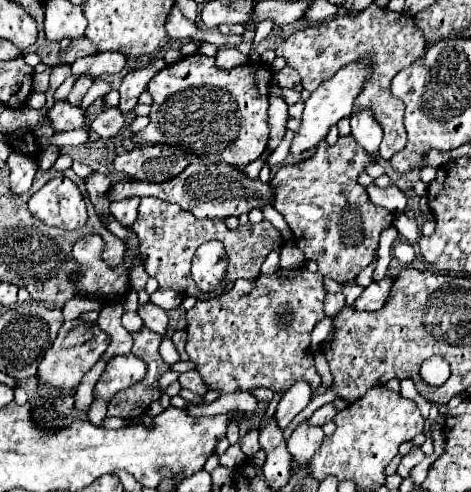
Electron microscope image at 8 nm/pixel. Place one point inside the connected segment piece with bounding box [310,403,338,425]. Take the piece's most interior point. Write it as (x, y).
(326, 413)

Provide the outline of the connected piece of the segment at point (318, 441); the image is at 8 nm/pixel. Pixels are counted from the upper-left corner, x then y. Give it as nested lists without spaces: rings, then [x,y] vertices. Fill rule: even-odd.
[[[302,421],[292,437],[288,439],[288,451],[292,455],[292,459],[298,463],[298,465],[306,465],[312,455],[318,451],[318,447],[322,445],[322,427],[316,427],[316,425],[310,425],[308,421]]]

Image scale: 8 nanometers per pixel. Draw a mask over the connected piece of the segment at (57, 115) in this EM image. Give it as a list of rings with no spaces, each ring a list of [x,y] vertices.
[[[56,101],[48,113],[48,119],[58,133],[84,127],[84,111],[80,107],[70,105],[68,101]]]

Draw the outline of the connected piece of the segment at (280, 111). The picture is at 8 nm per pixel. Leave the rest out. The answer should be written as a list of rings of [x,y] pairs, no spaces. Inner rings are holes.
[[[273,94],[268,98],[268,122],[270,125],[270,135],[267,149],[272,152],[278,147],[286,133],[286,122],[288,119],[288,105],[285,101]]]

